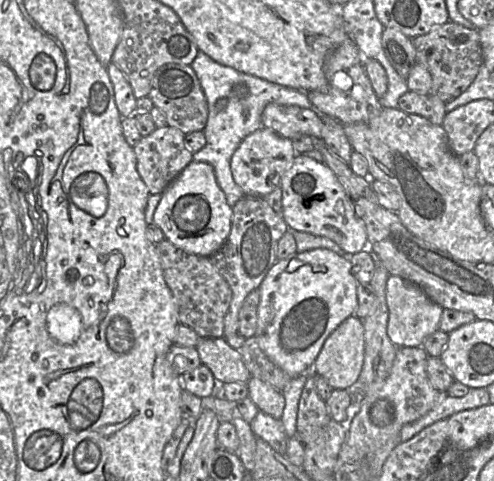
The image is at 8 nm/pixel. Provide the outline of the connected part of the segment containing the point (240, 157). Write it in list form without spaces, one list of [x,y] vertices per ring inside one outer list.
[[[261,127],[248,135],[234,152],[231,160],[233,178],[245,195],[266,197],[274,189],[281,187],[283,175],[292,165],[295,155],[292,139]]]

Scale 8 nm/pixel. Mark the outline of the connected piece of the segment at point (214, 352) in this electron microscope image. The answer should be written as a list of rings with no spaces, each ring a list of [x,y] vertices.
[[[224,337],[202,338],[196,349],[201,363],[210,369],[218,385],[228,382],[247,384],[252,377],[240,352],[231,347]]]

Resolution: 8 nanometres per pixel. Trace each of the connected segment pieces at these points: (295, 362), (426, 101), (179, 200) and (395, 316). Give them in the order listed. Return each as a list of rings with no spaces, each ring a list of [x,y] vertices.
[[[316,248],[278,260],[259,288],[258,327],[253,337],[257,337],[268,359],[291,378],[312,372],[325,340],[346,318],[354,315],[358,305],[356,286],[351,262],[329,249]]]
[[[407,91],[398,100],[398,108],[406,113],[420,115],[431,123],[441,125],[446,115],[445,102],[431,94],[421,95]]]
[[[192,161],[165,189],[154,213],[154,223],[161,228],[165,239],[192,254],[210,257],[229,237],[233,208],[219,186],[213,166]]]
[[[388,276],[386,303],[388,307],[387,335],[398,348],[422,346],[424,339],[439,329],[443,308],[432,301],[420,287],[399,276]]]

